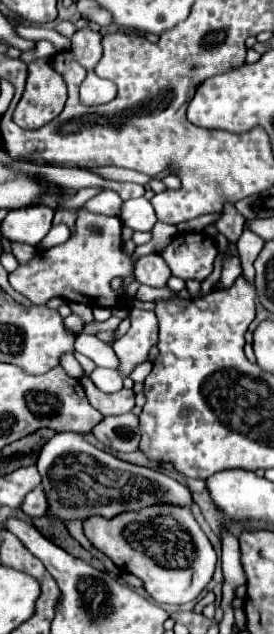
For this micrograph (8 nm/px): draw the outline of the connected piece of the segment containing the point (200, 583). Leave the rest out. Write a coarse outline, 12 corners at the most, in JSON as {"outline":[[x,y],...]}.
{"outline":[[189,508],[83,530],[159,604],[191,602],[215,550]]}

